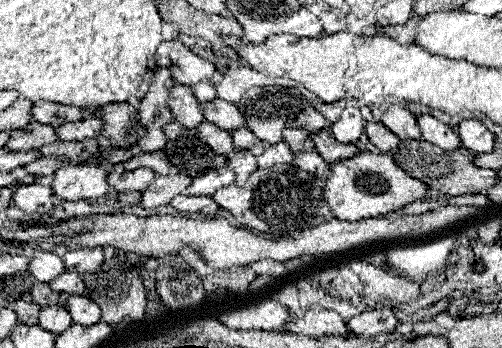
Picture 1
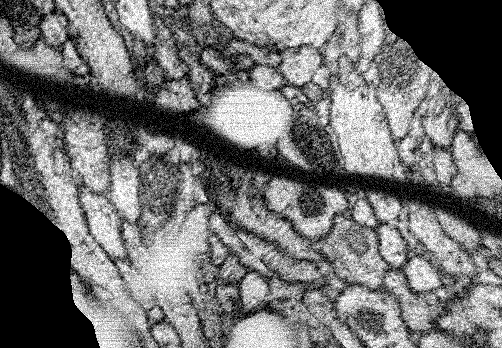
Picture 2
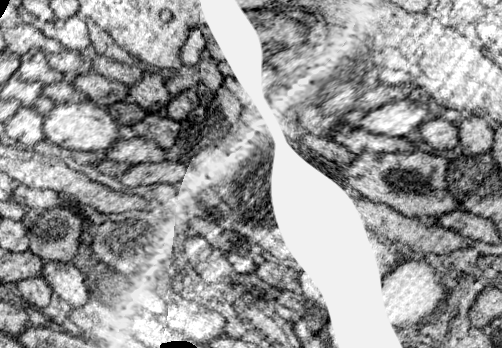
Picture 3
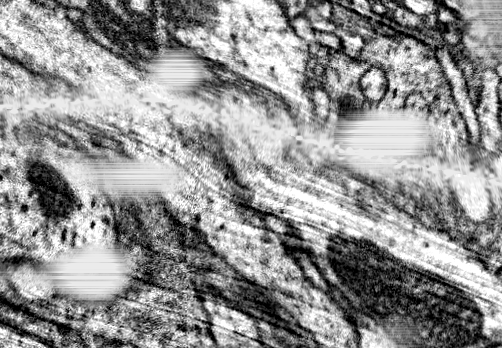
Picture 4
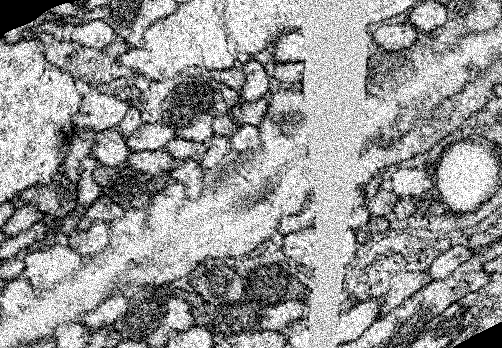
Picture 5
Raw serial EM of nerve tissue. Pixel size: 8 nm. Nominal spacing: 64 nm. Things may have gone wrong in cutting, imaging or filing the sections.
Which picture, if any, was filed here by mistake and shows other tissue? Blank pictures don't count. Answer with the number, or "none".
4

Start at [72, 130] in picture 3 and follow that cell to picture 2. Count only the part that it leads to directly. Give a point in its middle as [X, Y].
[133, 11]

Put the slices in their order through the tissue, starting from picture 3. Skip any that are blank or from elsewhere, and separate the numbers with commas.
3, 1, 5, 2

